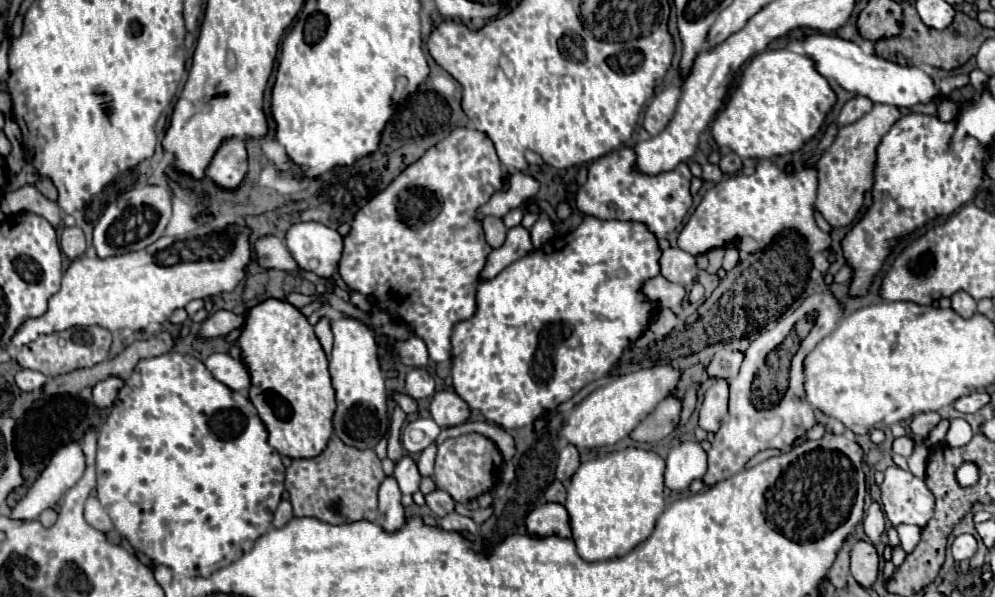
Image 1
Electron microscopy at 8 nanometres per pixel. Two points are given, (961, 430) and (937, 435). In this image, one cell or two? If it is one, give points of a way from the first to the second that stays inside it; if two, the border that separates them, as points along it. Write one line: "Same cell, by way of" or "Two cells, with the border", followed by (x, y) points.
Two cells, with the border (942, 444), (945, 435), (947, 434), (947, 431), (950, 427), (950, 419)

